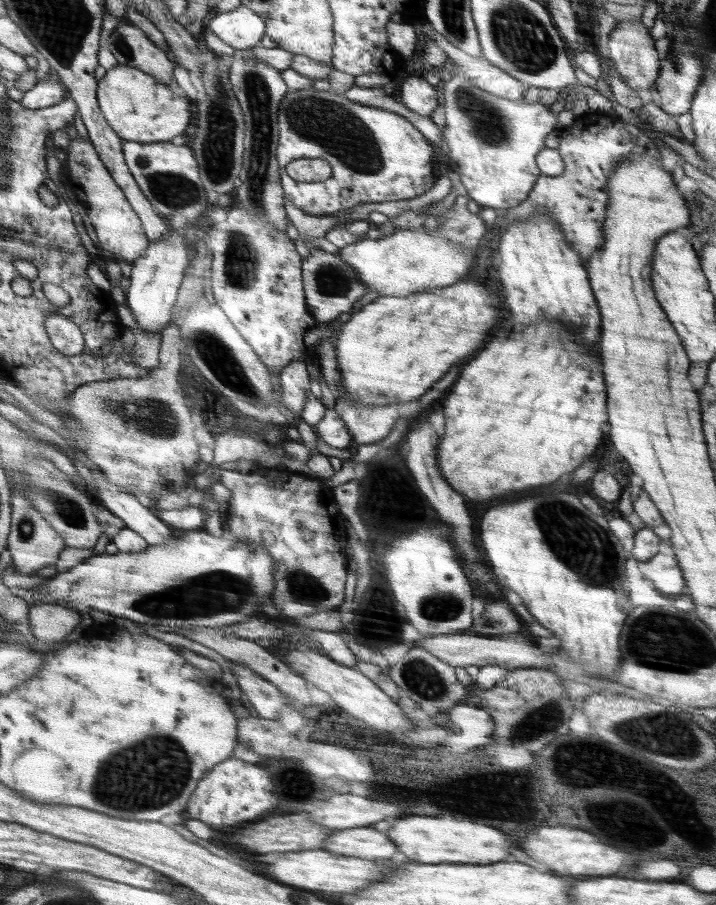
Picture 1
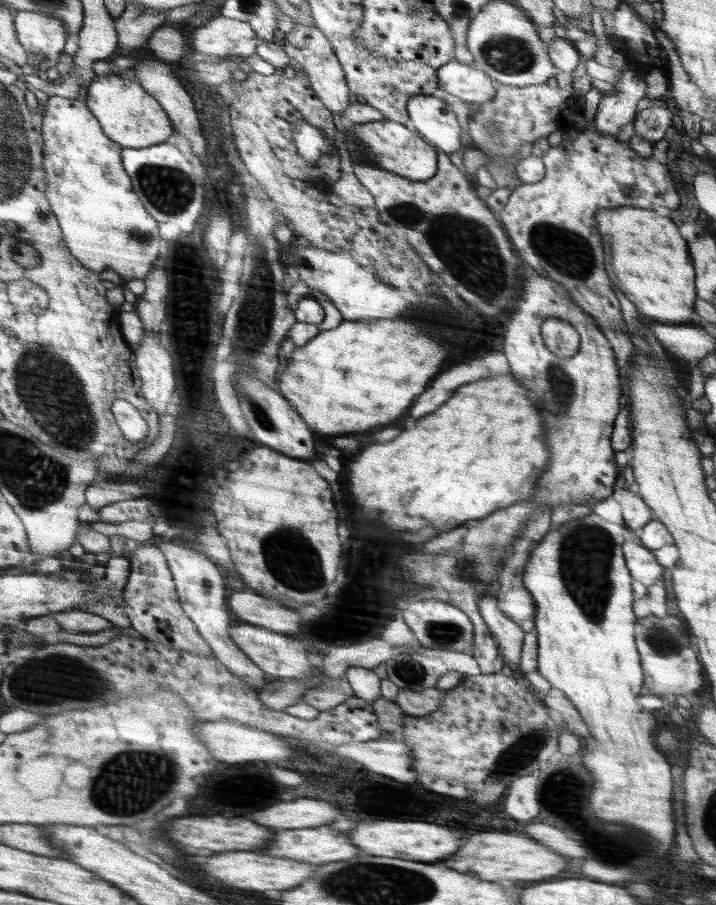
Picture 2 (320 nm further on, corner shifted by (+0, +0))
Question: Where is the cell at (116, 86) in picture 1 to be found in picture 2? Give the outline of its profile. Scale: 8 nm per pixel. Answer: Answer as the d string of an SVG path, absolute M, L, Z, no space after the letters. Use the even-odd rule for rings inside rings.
M109 74L97 76L87 87L85 104L98 118L103 133L121 147L148 148L158 142L164 143L172 134L171 118L166 110L139 82Z

